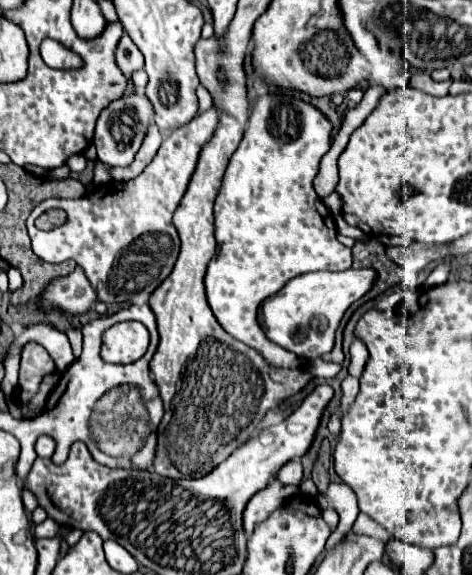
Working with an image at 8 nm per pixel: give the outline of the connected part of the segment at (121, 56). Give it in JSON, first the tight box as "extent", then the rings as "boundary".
{"extent":[115,32,143,94],"boundary":[[[123,32],[117,48],[115,48],[115,62],[121,68],[121,72],[125,74],[125,78],[129,80],[129,90],[125,94],[133,94],[133,80],[131,74],[143,68],[143,60],[141,60],[141,52],[137,50],[137,46],[131,42],[131,38],[127,36],[127,32]]]}

